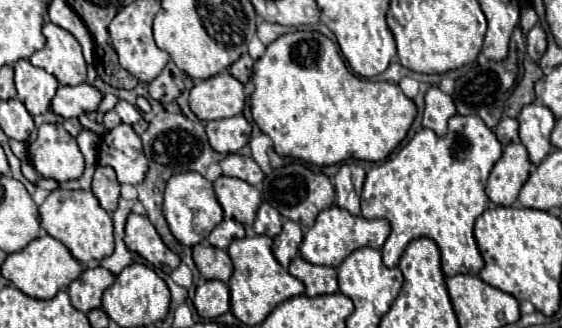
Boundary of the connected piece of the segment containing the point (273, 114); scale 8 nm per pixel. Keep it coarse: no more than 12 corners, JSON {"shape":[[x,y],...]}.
{"shape":[[321,32],[255,62],[251,114],[279,156],[385,160],[417,114]]}

